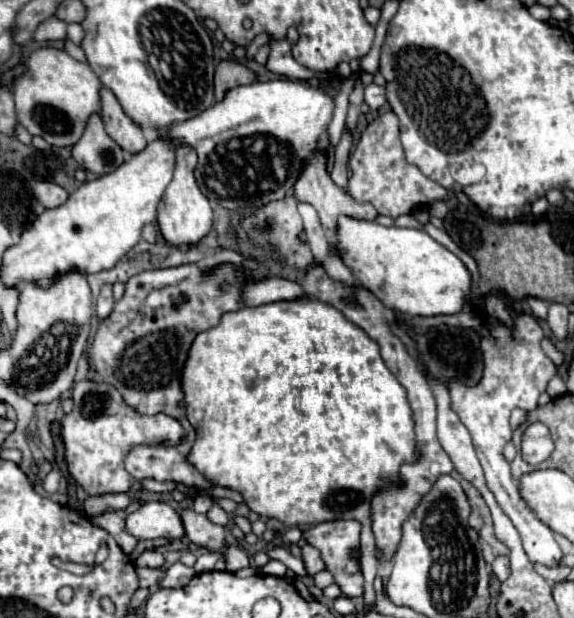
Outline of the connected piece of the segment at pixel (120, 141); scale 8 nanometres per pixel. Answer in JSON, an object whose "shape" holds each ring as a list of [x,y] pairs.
{"shape":[[[102,88],[102,120],[106,124],[106,132],[108,136],[124,150],[130,154],[140,152],[146,146],[146,138],[142,134],[142,128],[136,126],[122,110],[120,102],[116,100],[116,96],[108,90]]]}

